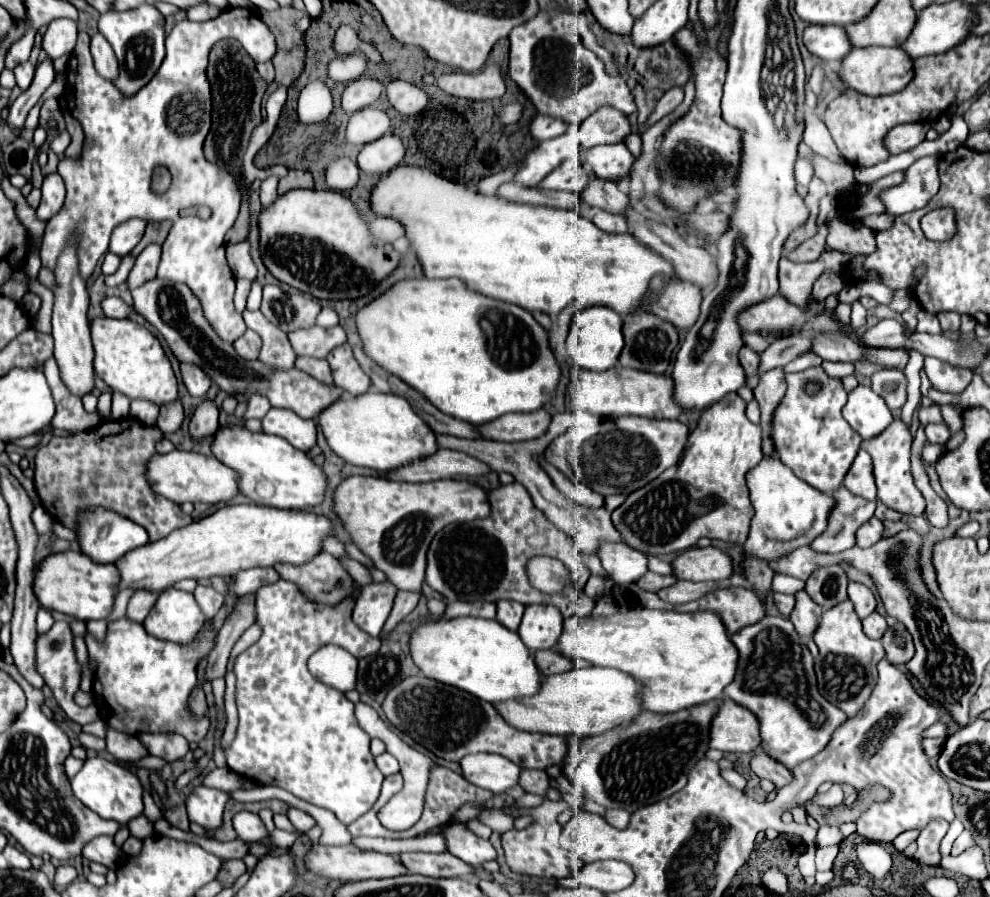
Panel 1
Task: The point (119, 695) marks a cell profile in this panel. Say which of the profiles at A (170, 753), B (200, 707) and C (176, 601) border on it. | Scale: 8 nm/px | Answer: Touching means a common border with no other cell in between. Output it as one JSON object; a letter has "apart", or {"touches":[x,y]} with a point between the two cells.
{"A":{"touches":[150,732]},"B":{"touches":[186,704]},"C":{"touches":[168,640]}}

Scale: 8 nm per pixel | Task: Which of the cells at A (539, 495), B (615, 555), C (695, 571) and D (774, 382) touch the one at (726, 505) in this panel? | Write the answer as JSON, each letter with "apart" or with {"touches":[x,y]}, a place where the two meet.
{"A":{"touches":[614,526]},"B":{"touches":[633,547]},"C":{"touches":[687,549]},"D":{"touches":[761,440]}}

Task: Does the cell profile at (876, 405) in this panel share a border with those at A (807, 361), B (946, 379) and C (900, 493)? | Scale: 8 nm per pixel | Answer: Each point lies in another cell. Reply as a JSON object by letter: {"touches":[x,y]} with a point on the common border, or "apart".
{"A":"apart","B":"apart","C":{"touches":[879,433]}}

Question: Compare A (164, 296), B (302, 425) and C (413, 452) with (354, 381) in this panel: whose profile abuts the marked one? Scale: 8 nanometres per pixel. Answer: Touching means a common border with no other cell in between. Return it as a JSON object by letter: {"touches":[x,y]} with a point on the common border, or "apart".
{"A":{"touches":[339,388]},"B":"apart","C":{"touches":[357,395]}}

